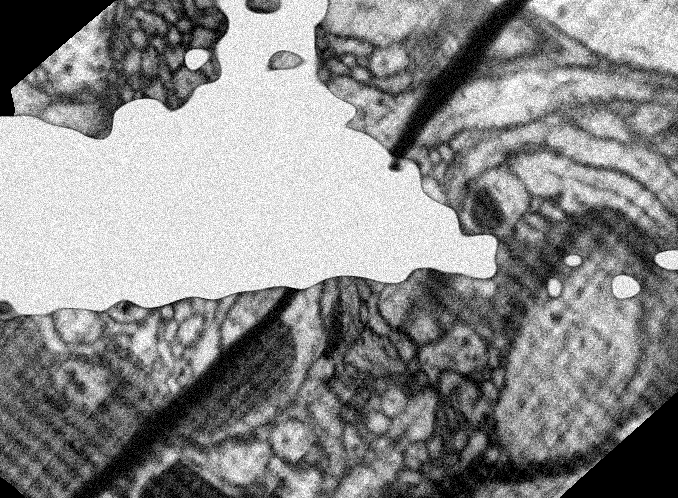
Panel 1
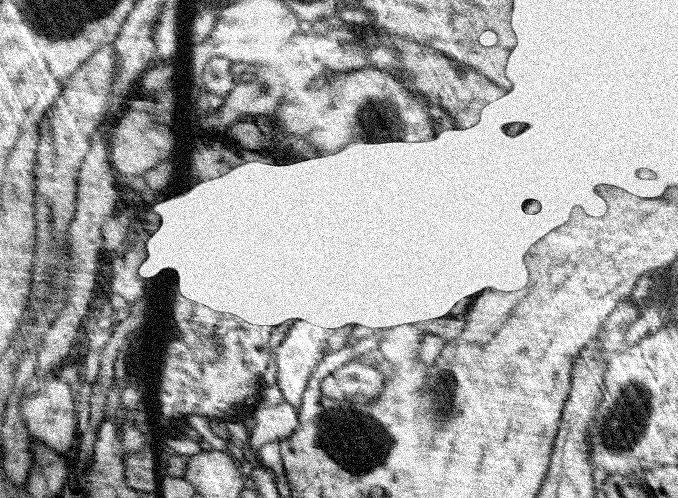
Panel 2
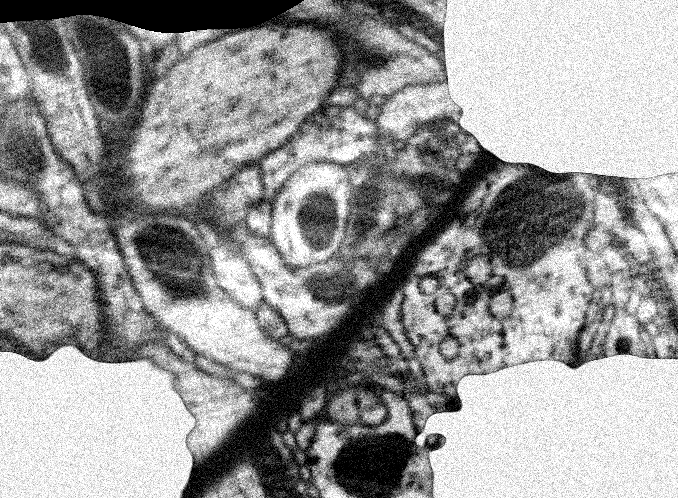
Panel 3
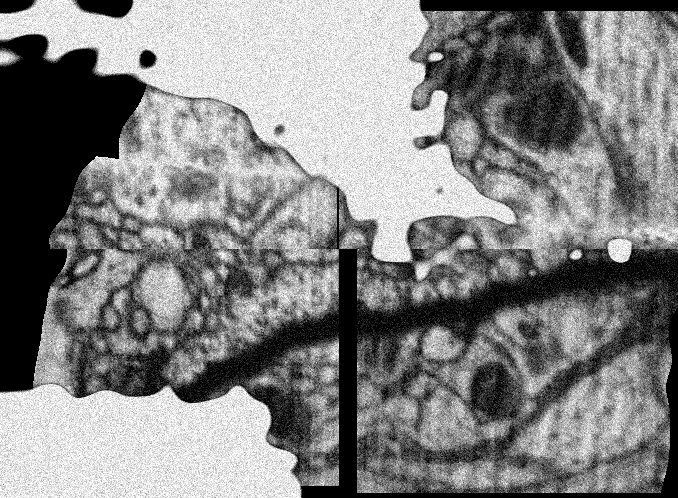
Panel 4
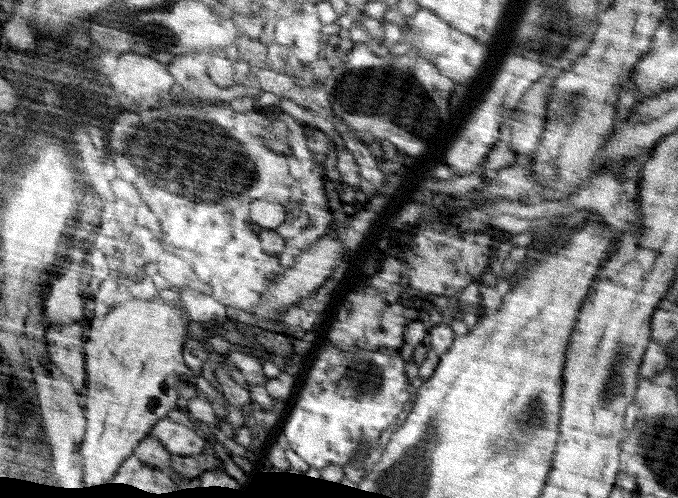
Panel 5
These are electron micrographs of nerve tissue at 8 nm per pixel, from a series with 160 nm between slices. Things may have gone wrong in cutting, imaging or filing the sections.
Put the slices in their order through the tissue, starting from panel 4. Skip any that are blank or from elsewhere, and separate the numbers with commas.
4, 2, 3, 5, 1

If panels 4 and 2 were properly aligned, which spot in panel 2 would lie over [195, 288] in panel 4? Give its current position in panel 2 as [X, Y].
[227, 443]

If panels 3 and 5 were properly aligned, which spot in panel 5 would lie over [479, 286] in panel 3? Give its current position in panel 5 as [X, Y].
[272, 231]

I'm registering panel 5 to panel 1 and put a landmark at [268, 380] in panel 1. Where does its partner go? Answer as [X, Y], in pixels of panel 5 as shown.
[196, 126]

